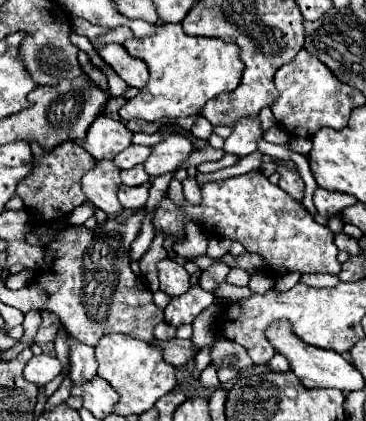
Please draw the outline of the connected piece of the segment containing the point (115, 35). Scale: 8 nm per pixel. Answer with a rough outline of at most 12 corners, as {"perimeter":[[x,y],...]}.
{"perimeter":[[126,25],[114,27],[100,35],[100,43],[120,43],[122,45],[132,31]]}

